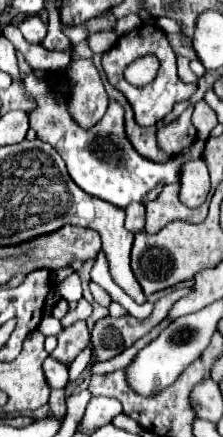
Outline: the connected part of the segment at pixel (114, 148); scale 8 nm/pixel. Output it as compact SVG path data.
M30 72L24 78L26 90L34 96L38 102L38 108L32 110L30 116L30 128L36 130L38 138L42 142L48 142L58 154L64 158L68 164L68 174L70 178L90 196L106 200L114 206L126 208L130 202L142 202L150 190L158 188L160 184L174 184L180 182L180 172L186 160L198 160L204 158L206 150L206 140L198 138L194 144L186 146L182 154L172 156L166 162L154 162L144 158L142 154L136 152L132 142L128 140L128 134L124 130L124 108L118 100L110 98L108 110L100 122L96 122L90 128L82 128L68 112L68 100L70 94L66 96L62 88L62 72L46 74L46 76L36 76Z

